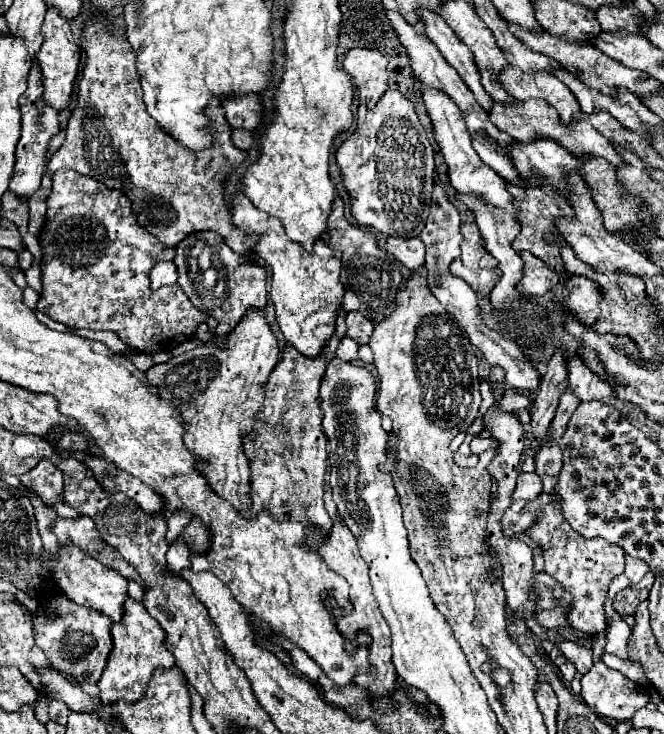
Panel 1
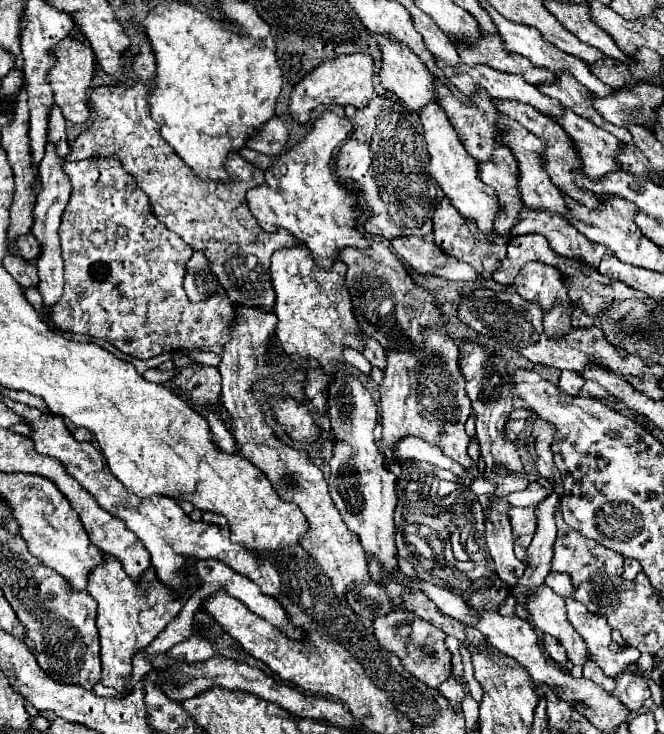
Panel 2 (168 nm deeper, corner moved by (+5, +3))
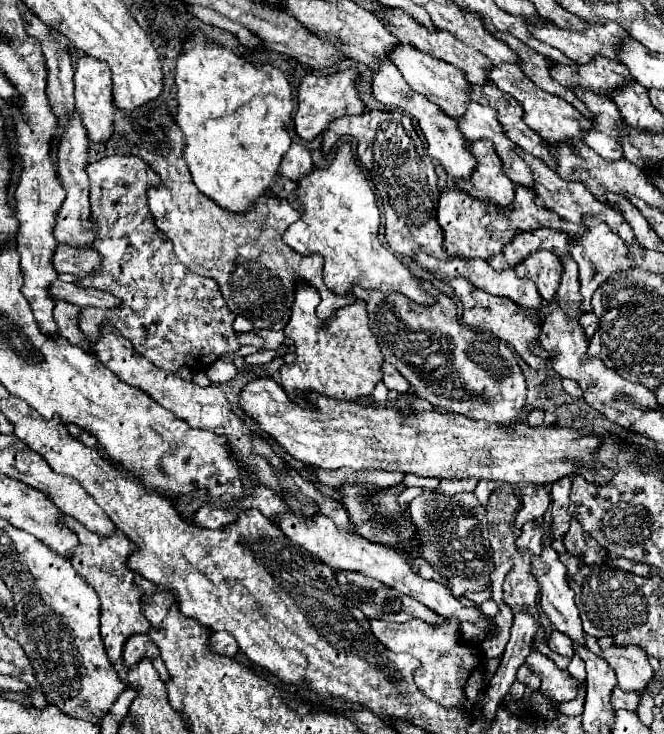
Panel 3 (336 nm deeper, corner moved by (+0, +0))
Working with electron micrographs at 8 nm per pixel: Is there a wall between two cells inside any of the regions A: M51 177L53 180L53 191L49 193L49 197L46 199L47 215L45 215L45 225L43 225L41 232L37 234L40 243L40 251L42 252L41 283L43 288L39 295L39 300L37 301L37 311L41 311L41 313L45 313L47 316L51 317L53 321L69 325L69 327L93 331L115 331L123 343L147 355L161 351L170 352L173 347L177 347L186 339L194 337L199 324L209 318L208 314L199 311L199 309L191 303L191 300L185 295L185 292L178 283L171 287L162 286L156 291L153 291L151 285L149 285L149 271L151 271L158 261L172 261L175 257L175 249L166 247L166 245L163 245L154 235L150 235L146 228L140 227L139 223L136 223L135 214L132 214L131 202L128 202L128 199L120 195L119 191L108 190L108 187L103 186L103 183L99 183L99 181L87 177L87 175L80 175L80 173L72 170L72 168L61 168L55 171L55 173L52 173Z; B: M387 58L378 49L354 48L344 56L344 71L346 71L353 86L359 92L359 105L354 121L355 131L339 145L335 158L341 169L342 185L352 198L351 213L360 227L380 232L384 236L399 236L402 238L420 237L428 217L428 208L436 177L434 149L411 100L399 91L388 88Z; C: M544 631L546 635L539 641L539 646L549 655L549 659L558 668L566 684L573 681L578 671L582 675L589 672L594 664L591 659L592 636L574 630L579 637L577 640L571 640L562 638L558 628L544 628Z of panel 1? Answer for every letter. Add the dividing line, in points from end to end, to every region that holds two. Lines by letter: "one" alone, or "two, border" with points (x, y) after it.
A: one
B: two, border (388, 88), (371, 107), (363, 103), (361, 104)
C: two, border (543, 639), (550, 640), (574, 665), (577, 671)

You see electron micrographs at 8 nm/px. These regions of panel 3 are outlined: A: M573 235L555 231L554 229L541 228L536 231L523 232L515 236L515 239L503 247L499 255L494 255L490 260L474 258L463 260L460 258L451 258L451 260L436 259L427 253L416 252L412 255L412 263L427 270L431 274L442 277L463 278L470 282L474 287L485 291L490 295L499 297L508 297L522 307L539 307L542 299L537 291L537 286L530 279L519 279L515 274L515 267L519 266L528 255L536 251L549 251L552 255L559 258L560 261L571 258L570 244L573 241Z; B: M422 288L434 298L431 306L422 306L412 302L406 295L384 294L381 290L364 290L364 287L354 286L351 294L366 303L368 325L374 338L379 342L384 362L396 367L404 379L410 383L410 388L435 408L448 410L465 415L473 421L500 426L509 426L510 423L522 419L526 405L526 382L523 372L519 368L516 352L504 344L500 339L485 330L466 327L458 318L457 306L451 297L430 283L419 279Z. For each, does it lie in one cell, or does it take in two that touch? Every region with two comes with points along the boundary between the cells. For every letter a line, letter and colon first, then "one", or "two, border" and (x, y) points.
A: two, border (488, 260), (498, 271), (513, 270)
B: one

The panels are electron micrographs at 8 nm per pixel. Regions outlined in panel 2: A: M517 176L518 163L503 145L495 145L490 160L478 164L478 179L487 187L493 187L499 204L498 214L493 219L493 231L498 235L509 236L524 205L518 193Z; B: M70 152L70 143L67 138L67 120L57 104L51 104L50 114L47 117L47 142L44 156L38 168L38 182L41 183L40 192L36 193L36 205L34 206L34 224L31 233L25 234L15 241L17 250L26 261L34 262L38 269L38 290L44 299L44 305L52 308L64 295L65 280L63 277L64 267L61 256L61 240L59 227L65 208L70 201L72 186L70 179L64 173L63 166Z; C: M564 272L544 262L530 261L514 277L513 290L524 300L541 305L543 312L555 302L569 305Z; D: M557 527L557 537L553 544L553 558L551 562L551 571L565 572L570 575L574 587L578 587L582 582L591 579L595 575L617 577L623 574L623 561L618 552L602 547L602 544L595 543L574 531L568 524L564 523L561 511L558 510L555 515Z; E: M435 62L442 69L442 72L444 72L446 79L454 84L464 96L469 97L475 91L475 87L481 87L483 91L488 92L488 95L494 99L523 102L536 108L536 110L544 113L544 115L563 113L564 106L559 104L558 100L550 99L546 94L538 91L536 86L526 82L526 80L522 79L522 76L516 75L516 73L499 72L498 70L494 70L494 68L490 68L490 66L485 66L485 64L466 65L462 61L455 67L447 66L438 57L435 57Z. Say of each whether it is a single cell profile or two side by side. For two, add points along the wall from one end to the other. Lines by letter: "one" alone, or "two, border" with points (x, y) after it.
A: one
B: two, border (30, 233), (36, 238), (41, 247), (40, 254), (34, 262)
C: one
D: one
E: one

